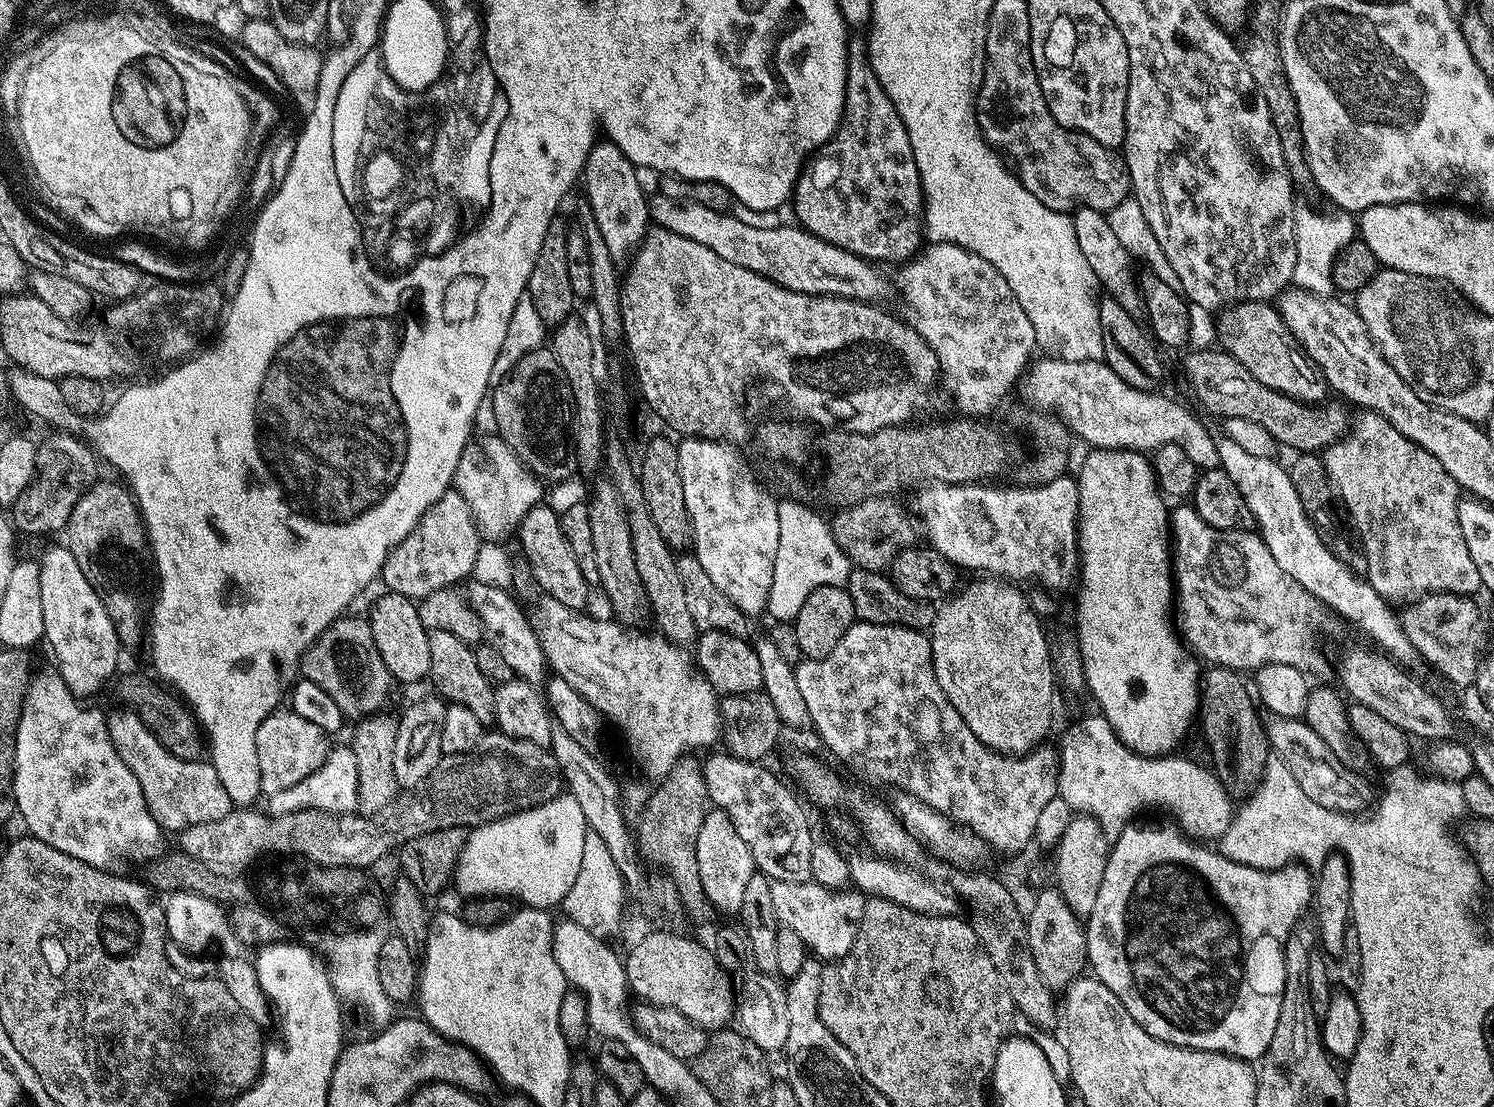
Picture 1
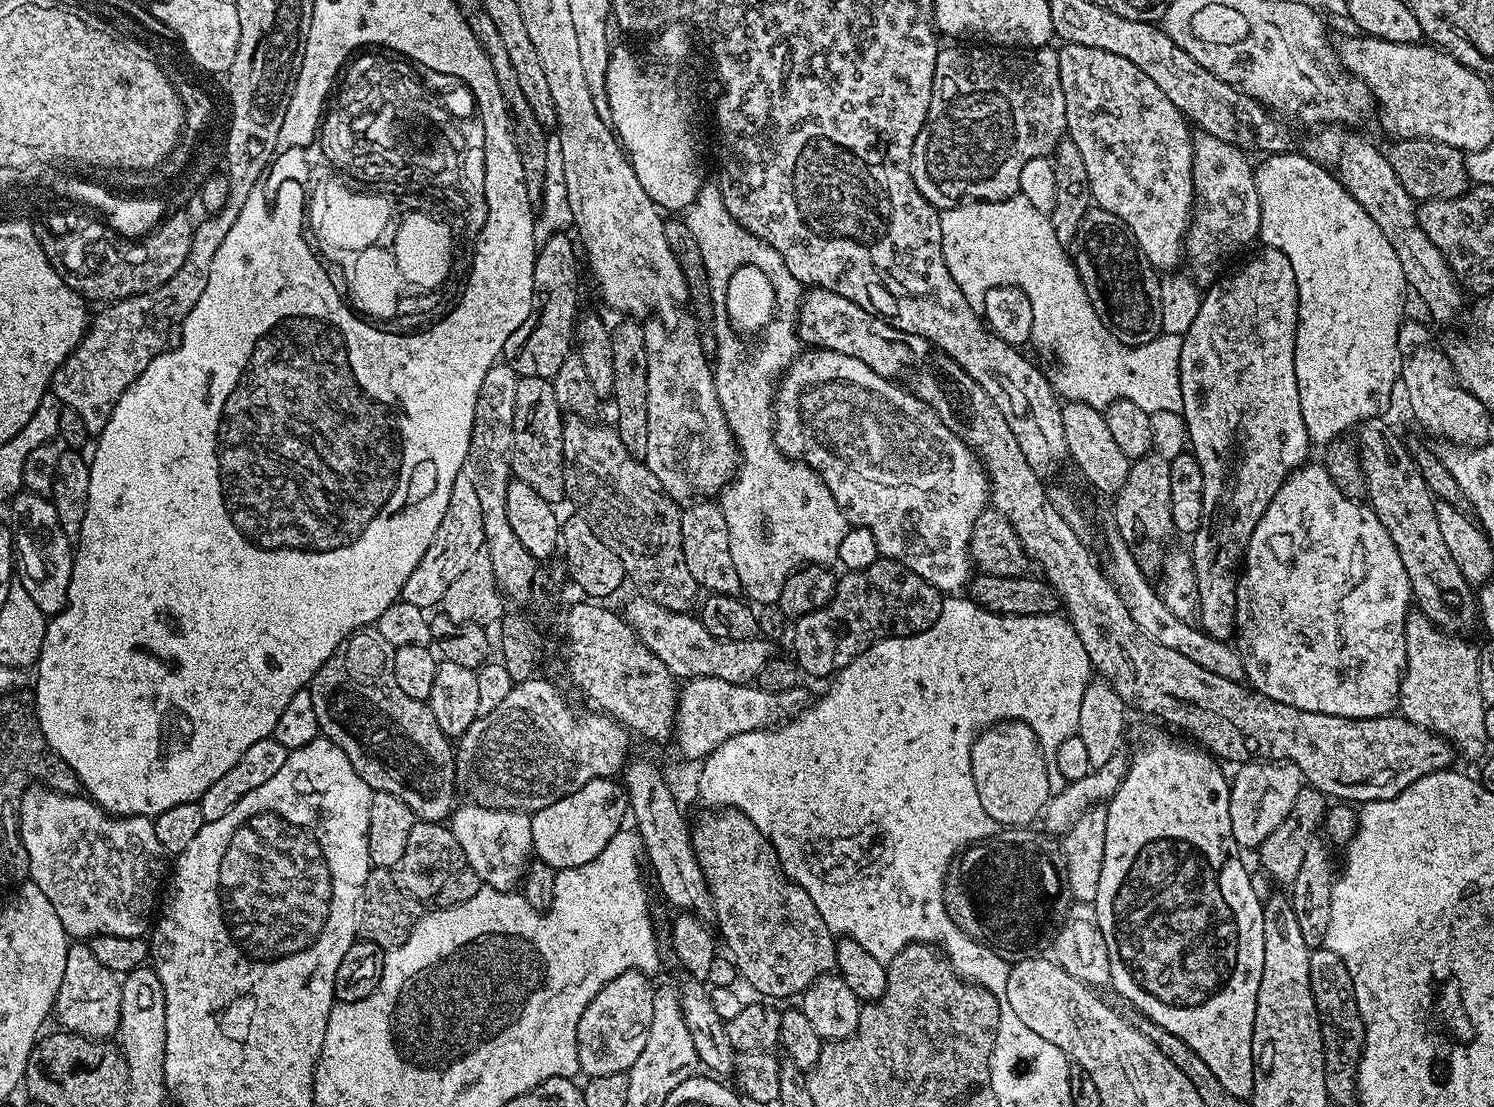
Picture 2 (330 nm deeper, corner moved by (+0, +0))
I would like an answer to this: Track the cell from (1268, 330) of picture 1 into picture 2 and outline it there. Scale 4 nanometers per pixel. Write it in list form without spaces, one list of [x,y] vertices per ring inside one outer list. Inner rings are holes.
[[[1384,418],[1364,421],[1359,425],[1356,434],[1354,440],[1358,445],[1360,465],[1364,471],[1367,503],[1374,510],[1374,514],[1378,514],[1378,522],[1386,526],[1386,534],[1390,534],[1390,542],[1394,542],[1398,558],[1402,558],[1402,566],[1406,566],[1406,578],[1412,587],[1415,605],[1431,624],[1435,624],[1444,632],[1468,634],[1468,631],[1478,624],[1478,596],[1473,585],[1469,584],[1462,574],[1462,570],[1458,570],[1458,562],[1454,562],[1446,541],[1442,539],[1436,513],[1438,501],[1433,496],[1430,486],[1426,486],[1426,478],[1422,478],[1422,470],[1418,470],[1415,455],[1396,437],[1395,430],[1384,421]]]

